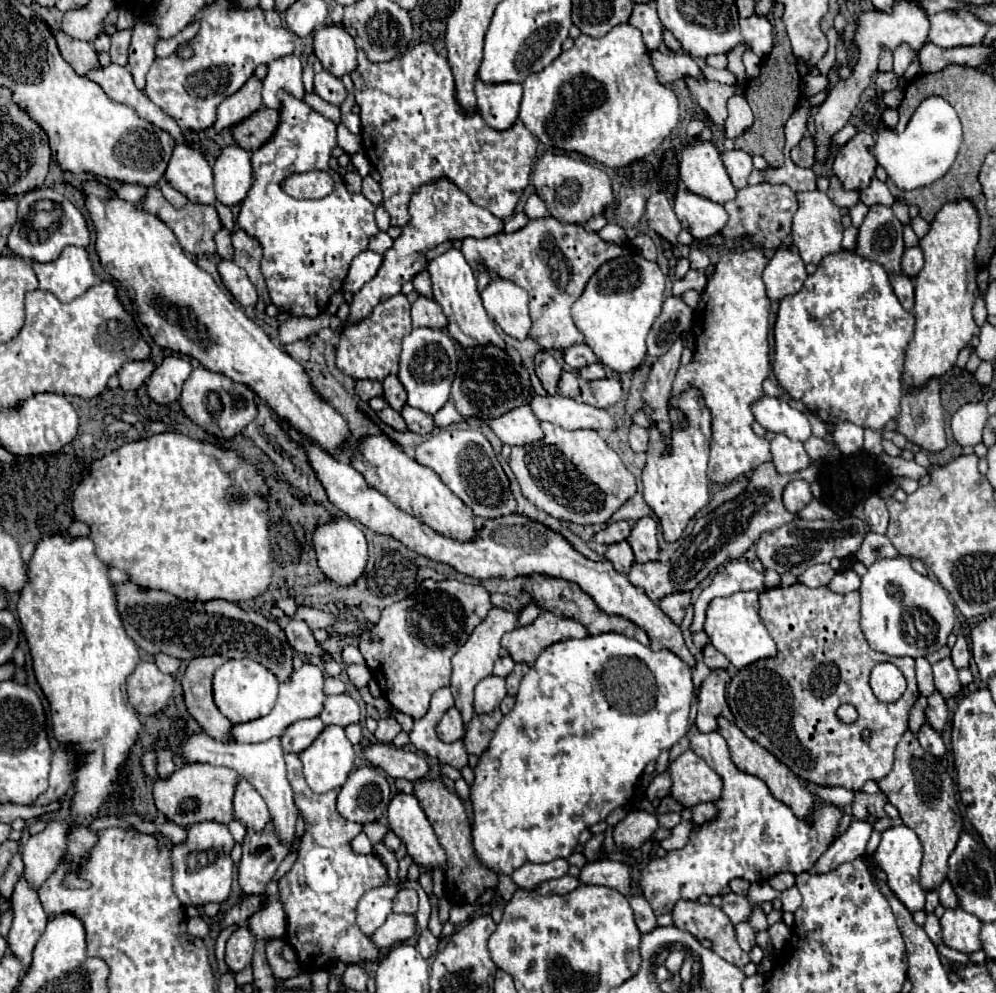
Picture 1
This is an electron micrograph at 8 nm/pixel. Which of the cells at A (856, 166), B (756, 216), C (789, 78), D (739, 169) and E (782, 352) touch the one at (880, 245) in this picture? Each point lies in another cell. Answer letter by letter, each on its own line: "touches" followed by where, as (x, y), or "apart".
A: apart
B: apart
C: apart
D: apart
E: touches (871, 260)

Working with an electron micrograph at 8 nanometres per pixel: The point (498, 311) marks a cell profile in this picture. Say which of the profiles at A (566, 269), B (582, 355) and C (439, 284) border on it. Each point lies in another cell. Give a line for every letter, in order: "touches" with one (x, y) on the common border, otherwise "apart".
A: touches (528, 300)
B: apart
C: touches (489, 315)

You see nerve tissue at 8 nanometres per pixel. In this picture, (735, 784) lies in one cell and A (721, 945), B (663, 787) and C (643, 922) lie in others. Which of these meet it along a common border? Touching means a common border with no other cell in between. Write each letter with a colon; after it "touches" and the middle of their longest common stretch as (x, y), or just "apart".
A: touches (680, 900)
B: apart
C: touches (649, 904)

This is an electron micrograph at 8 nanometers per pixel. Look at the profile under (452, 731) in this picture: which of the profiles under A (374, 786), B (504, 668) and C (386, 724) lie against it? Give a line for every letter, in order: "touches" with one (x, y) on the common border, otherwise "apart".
A: apart
B: apart
C: apart

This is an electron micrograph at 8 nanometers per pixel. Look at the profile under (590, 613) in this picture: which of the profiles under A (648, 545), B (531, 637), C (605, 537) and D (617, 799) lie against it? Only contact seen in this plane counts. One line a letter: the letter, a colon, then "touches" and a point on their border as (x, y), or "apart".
A: apart
B: touches (569, 618)
C: apart
D: touches (621, 634)

